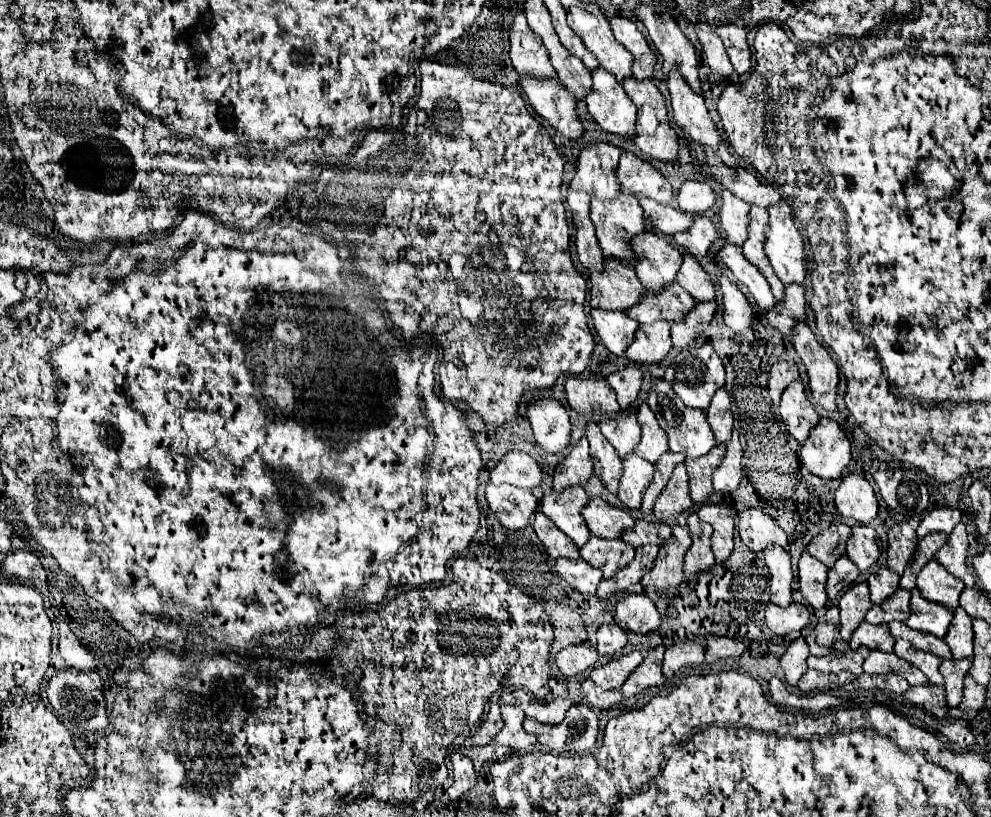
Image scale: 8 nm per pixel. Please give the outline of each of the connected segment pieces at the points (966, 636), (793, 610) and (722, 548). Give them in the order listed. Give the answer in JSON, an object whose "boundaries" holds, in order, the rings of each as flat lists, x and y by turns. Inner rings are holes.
{"boundaries":[[[958,606,954,612,954,620,950,622,948,634,946,634,946,642,952,650,954,658,972,658,972,618]],[[794,602,788,608,776,608,776,604,766,606,766,624,778,636,798,632,808,622,810,622,810,612,800,602]],[[720,502,704,504,696,514,700,516,700,520,710,522,714,526,712,550,716,556,716,564,724,562,734,548,734,518,730,514,730,508]]]}

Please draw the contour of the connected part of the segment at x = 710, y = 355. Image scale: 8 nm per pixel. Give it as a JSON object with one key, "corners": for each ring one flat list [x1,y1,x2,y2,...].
{"corners":[[706,342,700,348,682,350,674,358,674,362,668,364,668,368,664,372,664,380,668,380,672,384,672,388,676,390,676,394,682,398,682,402,686,406,706,410,710,406,710,400,712,400,714,392,720,386,724,386,724,366,722,366,722,360,718,358,718,354,714,352,714,348]]}

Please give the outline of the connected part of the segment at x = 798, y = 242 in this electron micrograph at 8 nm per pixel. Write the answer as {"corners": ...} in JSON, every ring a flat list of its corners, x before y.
{"corners":[[780,200,768,206,768,236,764,252,784,284,804,284,806,254,804,240,790,216,790,206]]}

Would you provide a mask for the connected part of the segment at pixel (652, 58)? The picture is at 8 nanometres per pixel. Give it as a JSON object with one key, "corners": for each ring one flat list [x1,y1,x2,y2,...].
{"corners":[[614,16,610,20,610,26,612,26,612,32,614,32,614,38,634,56,636,62,644,62,644,74,636,74,634,68,632,68,632,76,636,80,646,80,646,78,652,78,654,74,654,64,656,64,656,54,650,50,646,38,638,32,636,24,624,16]]}

